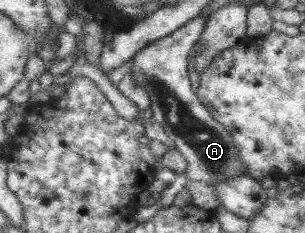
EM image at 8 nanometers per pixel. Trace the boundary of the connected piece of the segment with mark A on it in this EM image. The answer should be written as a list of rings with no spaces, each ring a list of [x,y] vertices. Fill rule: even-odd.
[[[208,16],[193,17],[174,34],[165,36],[139,51],[131,64],[135,84],[139,84],[150,95],[153,118],[174,142],[187,159],[186,178],[215,185],[219,181],[231,181],[245,175],[245,161],[239,145],[223,123],[217,122],[208,108],[193,92],[189,78],[189,54],[202,38],[208,23]]]

